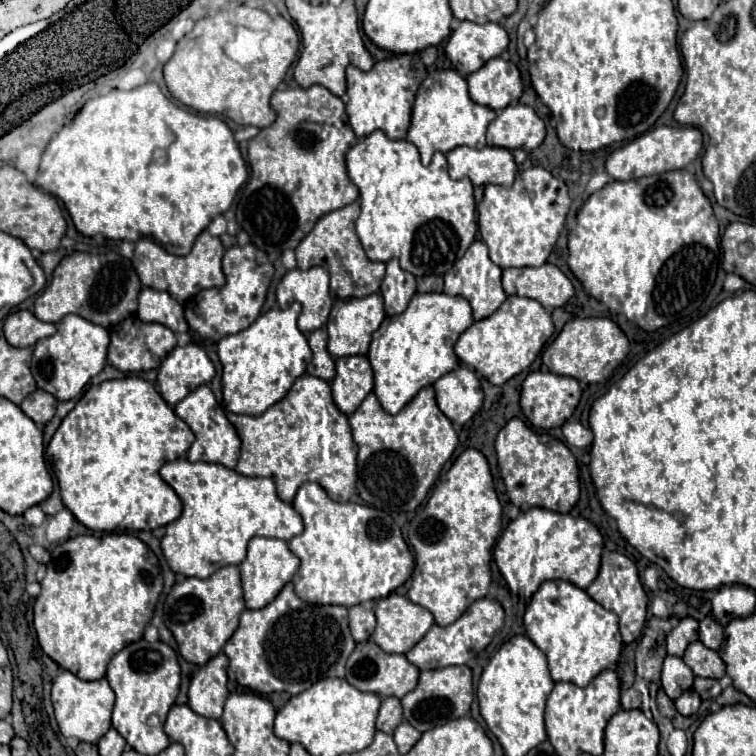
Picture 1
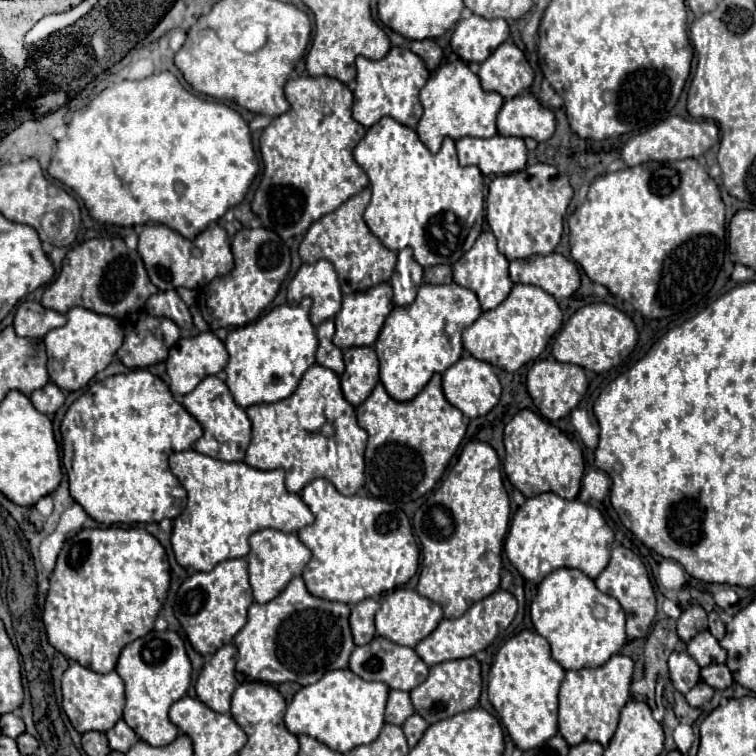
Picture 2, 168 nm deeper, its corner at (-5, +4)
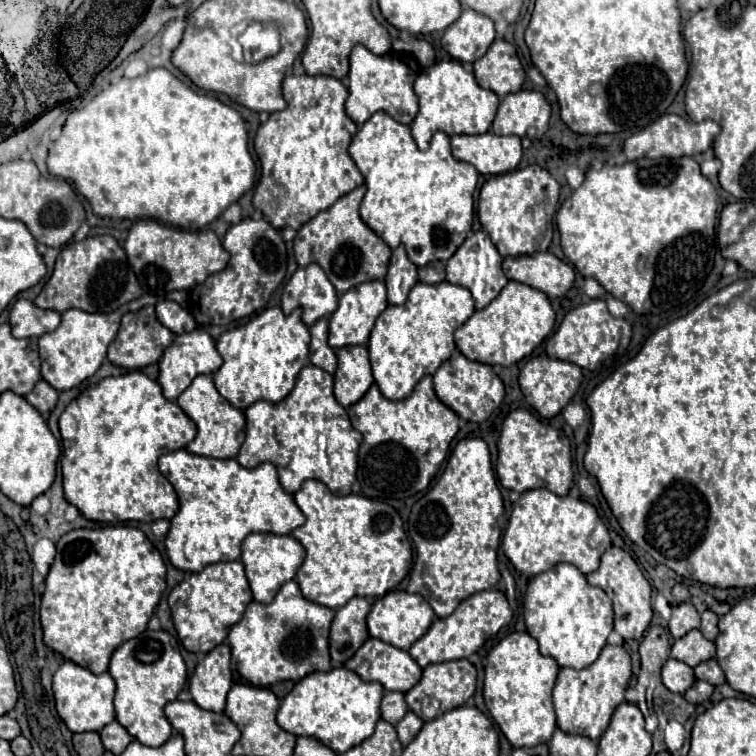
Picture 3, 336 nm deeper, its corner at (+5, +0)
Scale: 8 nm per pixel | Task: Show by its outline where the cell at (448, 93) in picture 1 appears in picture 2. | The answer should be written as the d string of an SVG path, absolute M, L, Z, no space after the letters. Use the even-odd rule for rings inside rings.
M463 61L441 65L421 89L419 101L423 105L423 117L417 125L417 135L431 153L439 151L445 137L457 141L467 135L481 137L481 139L489 139L497 135L495 119L503 105L503 97L499 93L485 93L481 89L479 77L471 73L467 63Z

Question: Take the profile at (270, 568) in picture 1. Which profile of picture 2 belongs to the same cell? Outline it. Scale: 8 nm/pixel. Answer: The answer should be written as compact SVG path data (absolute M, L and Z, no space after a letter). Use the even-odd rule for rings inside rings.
M261 529L249 539L251 551L245 557L249 563L249 583L257 603L275 599L293 577L299 577L311 559L311 551L299 541L295 533L283 533L277 529Z

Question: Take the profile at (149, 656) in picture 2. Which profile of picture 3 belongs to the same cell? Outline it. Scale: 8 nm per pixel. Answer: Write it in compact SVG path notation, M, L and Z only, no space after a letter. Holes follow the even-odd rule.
M147 629L135 639L123 643L113 653L109 663L109 673L117 683L117 691L115 691L117 721L143 745L149 747L163 745L173 733L173 727L163 713L163 707L169 701L175 701L179 691L187 683L187 669L179 653L177 639L163 629L159 631Z

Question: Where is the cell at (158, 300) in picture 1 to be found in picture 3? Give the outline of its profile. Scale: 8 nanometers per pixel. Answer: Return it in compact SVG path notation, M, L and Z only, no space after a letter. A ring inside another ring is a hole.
M161 301L161 303L157 303L155 311L157 311L157 319L167 329L171 329L175 335L189 333L197 327L193 315L189 311L185 311L177 301Z

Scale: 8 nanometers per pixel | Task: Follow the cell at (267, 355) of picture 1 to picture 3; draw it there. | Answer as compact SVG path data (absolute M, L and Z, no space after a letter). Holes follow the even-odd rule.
M267 307L245 325L225 331L217 341L223 365L213 375L217 391L237 409L247 409L255 401L277 403L295 387L297 373L309 363L309 327L301 321L301 311L285 315L279 307Z

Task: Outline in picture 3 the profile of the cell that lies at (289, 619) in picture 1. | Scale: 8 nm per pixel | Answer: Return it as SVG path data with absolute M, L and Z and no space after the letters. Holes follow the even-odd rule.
M287 581L277 597L263 605L257 601L251 601L247 611L243 613L241 621L235 623L229 631L227 643L231 647L231 669L239 671L249 683L253 685L261 685L267 687L271 683L283 681L283 679L291 679L291 681L299 681L305 675L313 673L313 671L329 671L331 669L331 657L329 657L329 627L333 621L335 611L323 605L317 605L313 601L305 601L305 597L301 595L301 589L297 585L297 581Z

